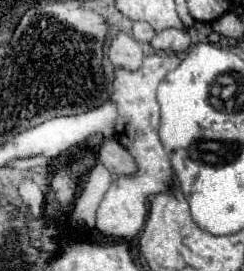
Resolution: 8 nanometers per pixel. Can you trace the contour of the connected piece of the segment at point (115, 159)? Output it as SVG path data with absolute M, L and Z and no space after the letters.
M109 137L109 139L105 139L101 143L97 157L99 157L99 161L105 167L109 167L111 173L117 173L117 175L131 175L131 173L135 173L133 157L113 137Z

